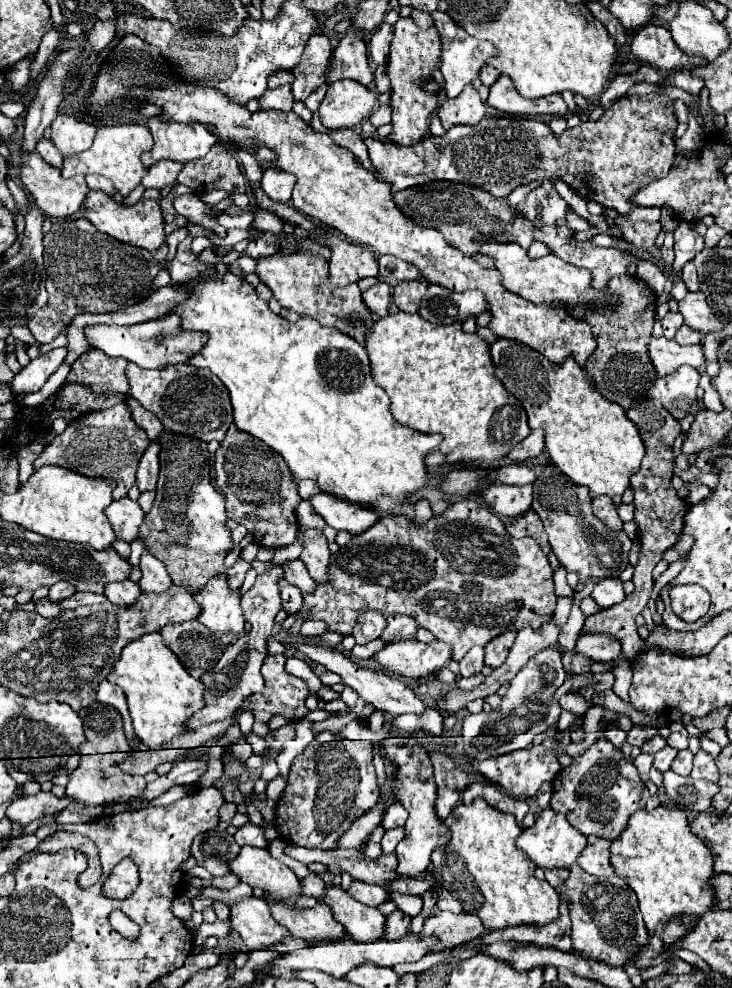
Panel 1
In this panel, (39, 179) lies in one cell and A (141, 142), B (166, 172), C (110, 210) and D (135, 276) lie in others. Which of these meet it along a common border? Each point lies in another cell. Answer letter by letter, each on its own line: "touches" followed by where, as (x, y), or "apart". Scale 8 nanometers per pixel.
A: touches (70, 176)
B: apart
C: touches (85, 197)
D: touches (61, 219)

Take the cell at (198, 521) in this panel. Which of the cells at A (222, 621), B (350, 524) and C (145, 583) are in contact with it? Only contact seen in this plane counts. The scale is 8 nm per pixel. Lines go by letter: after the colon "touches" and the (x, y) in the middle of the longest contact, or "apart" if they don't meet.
A: touches (214, 576)
B: apart
C: touches (161, 562)

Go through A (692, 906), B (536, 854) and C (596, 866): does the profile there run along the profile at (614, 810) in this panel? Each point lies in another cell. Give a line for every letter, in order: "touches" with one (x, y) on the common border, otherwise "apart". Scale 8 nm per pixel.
A: touches (626, 824)
B: touches (567, 821)
C: touches (600, 837)

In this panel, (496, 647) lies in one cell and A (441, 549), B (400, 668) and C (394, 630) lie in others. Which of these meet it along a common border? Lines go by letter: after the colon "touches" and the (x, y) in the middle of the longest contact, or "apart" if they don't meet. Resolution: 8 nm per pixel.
A: touches (500, 634)
B: apart
C: apart

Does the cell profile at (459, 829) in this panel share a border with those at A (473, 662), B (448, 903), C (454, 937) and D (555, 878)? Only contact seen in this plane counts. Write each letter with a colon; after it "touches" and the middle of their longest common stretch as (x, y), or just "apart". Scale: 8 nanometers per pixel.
A: apart
B: touches (456, 899)
C: touches (479, 918)
D: touches (542, 879)

